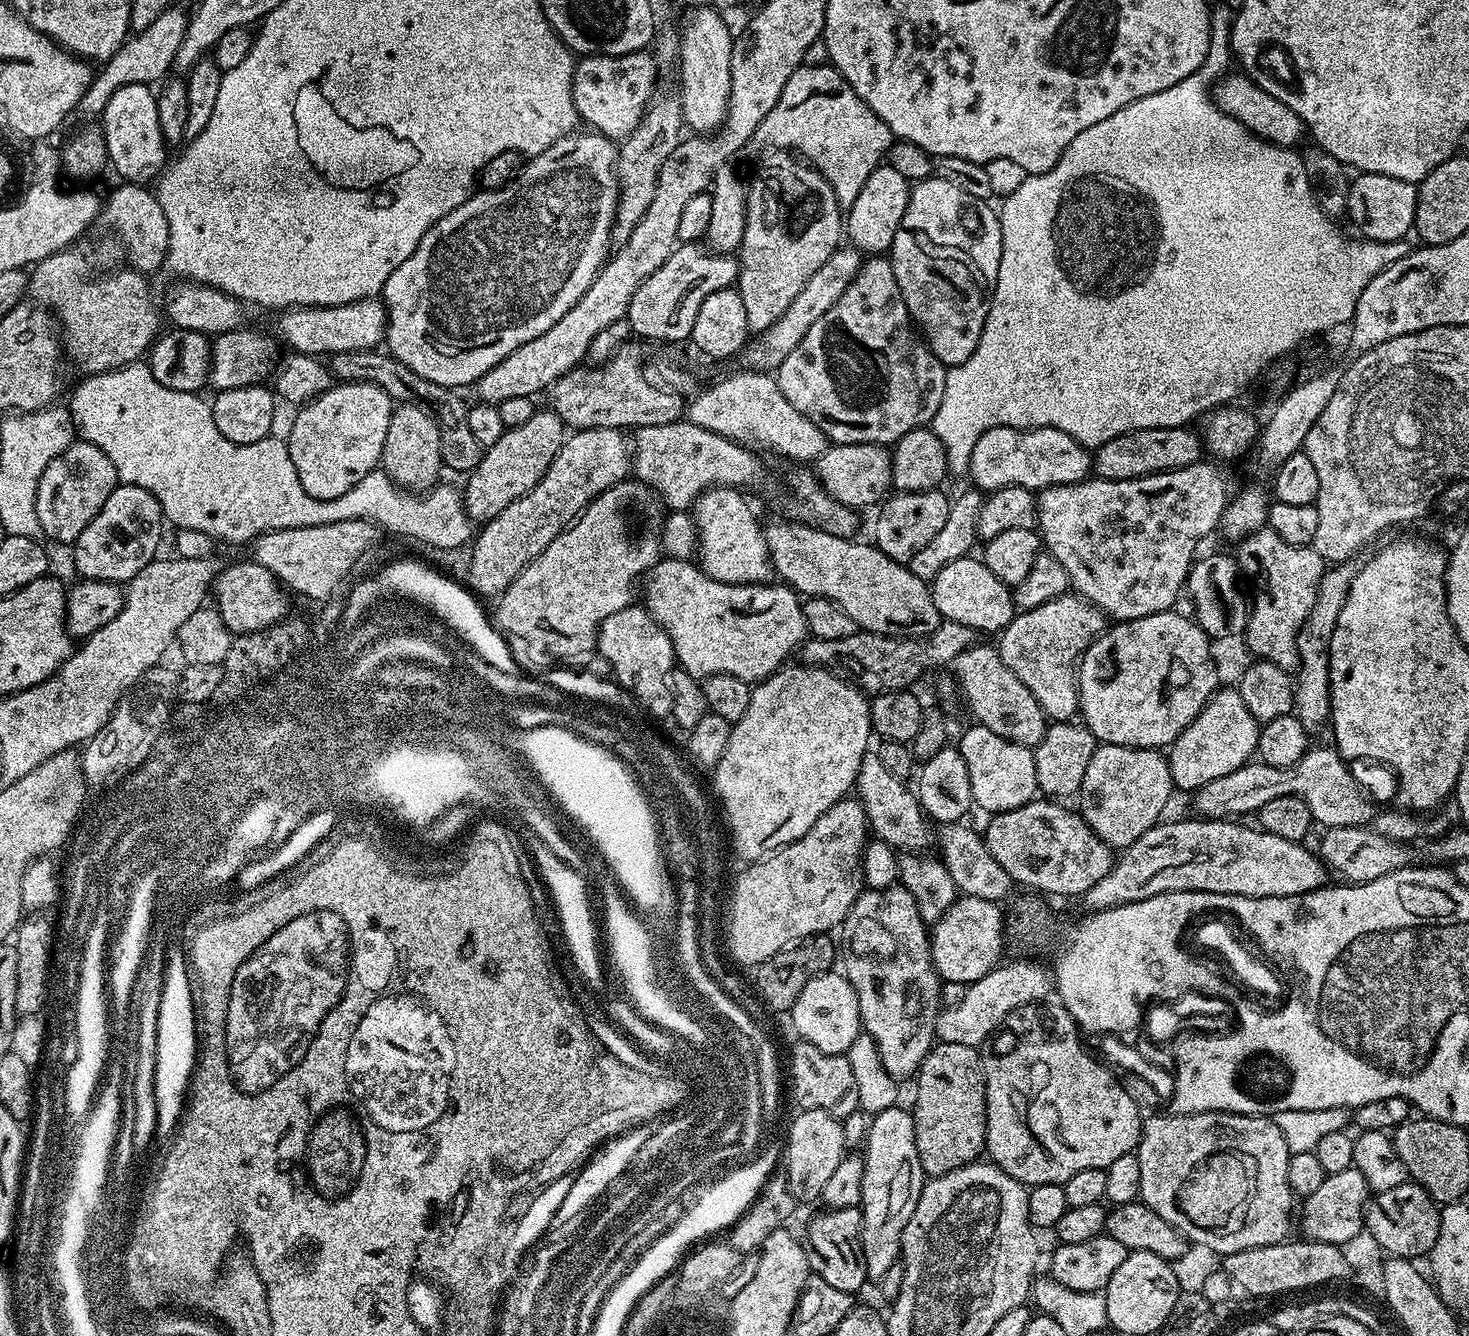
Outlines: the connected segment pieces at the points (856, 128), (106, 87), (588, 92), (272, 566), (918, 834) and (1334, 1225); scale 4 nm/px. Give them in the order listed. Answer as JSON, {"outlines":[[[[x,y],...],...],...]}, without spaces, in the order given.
{"outlines":[[[[803,63],[798,70],[794,70],[794,74],[790,74],[790,82],[782,86],[782,98],[778,98],[778,102],[774,102],[774,110],[762,118],[750,141],[751,147],[764,148],[760,150],[787,150],[803,158],[828,179],[841,206],[852,204],[858,194],[862,194],[866,178],[870,178],[870,174],[880,167],[893,143],[894,137],[886,122],[882,122],[882,118],[878,118],[878,114],[874,114],[874,110],[870,110],[858,94],[854,94],[850,82],[846,82],[846,78],[842,78],[831,63]]],[[[178,6],[167,8],[153,25],[148,26],[146,30],[133,33],[112,57],[103,61],[101,68],[104,69],[101,72],[99,69],[93,75],[86,94],[82,94],[78,105],[79,115],[99,117],[104,111],[106,102],[110,102],[110,94],[114,90],[135,84],[152,86],[155,85],[155,80],[163,81],[173,71],[178,48],[182,44],[182,39],[185,38],[190,19],[186,12],[184,14],[178,8]]],[[[651,51],[631,52],[621,56],[586,56],[576,64],[576,72],[572,76],[572,97],[576,107],[576,115],[585,125],[591,126],[604,136],[626,138],[640,125],[640,120],[654,99],[656,88],[656,72],[658,65]]],[[[347,520],[346,522],[330,522],[322,526],[302,526],[263,532],[251,545],[251,559],[255,563],[266,566],[270,574],[274,574],[285,589],[293,593],[298,588],[316,596],[333,592],[333,584],[347,571],[349,564],[359,562],[364,548],[372,547],[372,539],[376,530],[369,527],[371,520]]],[[[869,750],[862,758],[862,766],[858,766],[854,792],[864,807],[868,816],[868,827],[875,839],[889,844],[893,850],[899,850],[901,853],[923,853],[927,849],[924,847],[927,846],[928,840],[930,844],[930,821],[920,807],[917,793],[908,792],[908,786],[905,781],[894,778],[894,774],[886,770],[886,766],[882,766],[880,755]]],[[[1356,1167],[1341,1170],[1338,1174],[1327,1174],[1324,1177],[1322,1186],[1318,1186],[1318,1190],[1314,1190],[1314,1194],[1303,1197],[1302,1204],[1304,1209],[1301,1210],[1300,1216],[1298,1212],[1298,1228],[1301,1228],[1303,1235],[1310,1240],[1318,1242],[1326,1242],[1327,1244],[1338,1244],[1348,1246],[1348,1243],[1355,1238],[1359,1232],[1365,1231],[1364,1226],[1364,1209],[1370,1199],[1370,1191],[1368,1184],[1362,1173]]]]}

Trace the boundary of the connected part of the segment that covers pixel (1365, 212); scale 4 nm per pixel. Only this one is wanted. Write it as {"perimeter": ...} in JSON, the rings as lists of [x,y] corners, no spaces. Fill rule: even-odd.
{"perimeter":[[[1373,172],[1359,173],[1348,186],[1347,219],[1352,219],[1353,226],[1360,231],[1357,233],[1365,240],[1394,242],[1405,239],[1416,223],[1416,190],[1417,185],[1402,178]]]}

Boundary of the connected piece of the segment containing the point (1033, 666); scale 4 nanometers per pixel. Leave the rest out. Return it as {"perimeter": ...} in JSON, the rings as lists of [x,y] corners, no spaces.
{"perimeter":[[[1059,596],[1054,602],[1034,606],[1034,610],[1017,611],[1004,631],[999,633],[998,651],[1002,662],[1006,662],[1006,666],[1010,666],[1026,685],[1026,690],[1038,698],[1038,706],[1042,706],[1049,721],[1068,722],[1077,715],[1080,707],[1080,657],[1105,628],[1104,613],[1083,596]]]}

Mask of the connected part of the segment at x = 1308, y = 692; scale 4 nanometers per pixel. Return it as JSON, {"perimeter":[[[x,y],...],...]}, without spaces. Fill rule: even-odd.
{"perimeter":[[[1345,562],[1329,567],[1320,579],[1320,584],[1316,588],[1316,601],[1314,610],[1306,618],[1302,630],[1298,636],[1298,654],[1300,655],[1300,666],[1294,672],[1294,702],[1292,703],[1294,715],[1302,722],[1302,726],[1309,730],[1315,730],[1329,723],[1332,703],[1328,695],[1330,694],[1330,678],[1328,677],[1328,640],[1332,636],[1334,626],[1338,622],[1338,614],[1342,614],[1342,602],[1346,602],[1346,594],[1350,590],[1350,582],[1354,575],[1354,568],[1351,563]]]}

